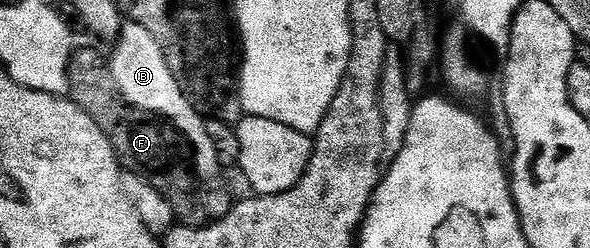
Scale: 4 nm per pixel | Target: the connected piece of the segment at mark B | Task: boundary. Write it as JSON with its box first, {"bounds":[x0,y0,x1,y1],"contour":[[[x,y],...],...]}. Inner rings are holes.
{"bounds":[111,23,223,177],"contour":[[[132,23],[122,24],[121,33],[115,38],[113,47],[111,72],[122,97],[136,109],[150,110],[158,118],[176,125],[177,132],[185,138],[195,154],[195,169],[198,174],[201,172],[205,177],[213,177],[217,172],[221,173],[223,168],[216,155],[215,145],[207,135],[206,118],[189,102],[189,97],[179,87],[175,75],[171,75],[171,67],[167,67],[167,59],[159,43],[151,39],[151,31]]]}

